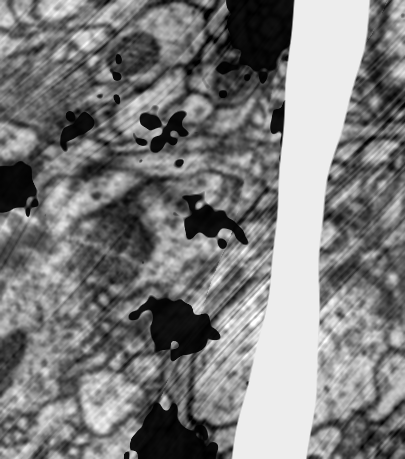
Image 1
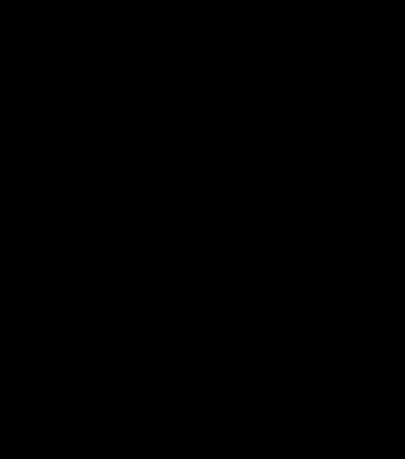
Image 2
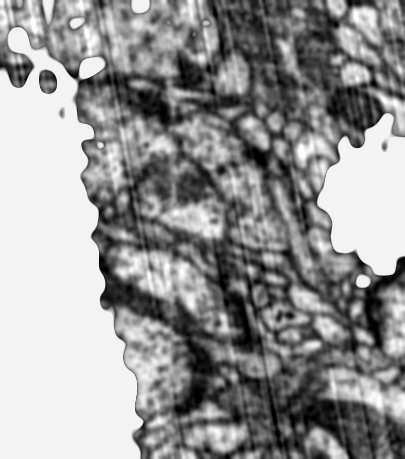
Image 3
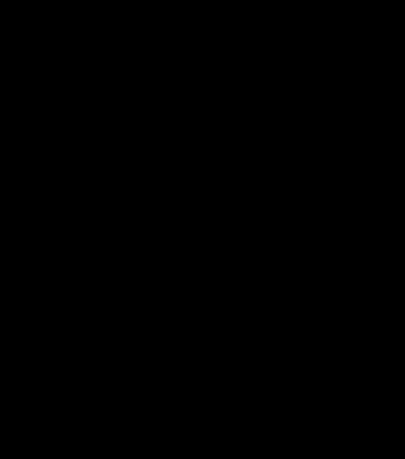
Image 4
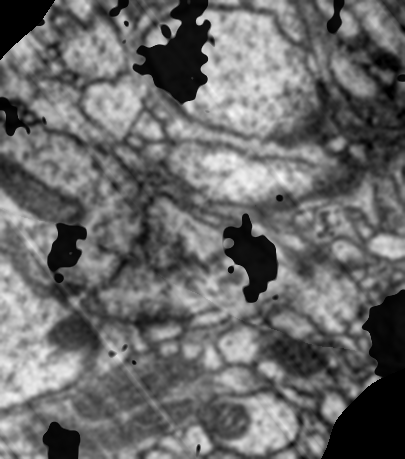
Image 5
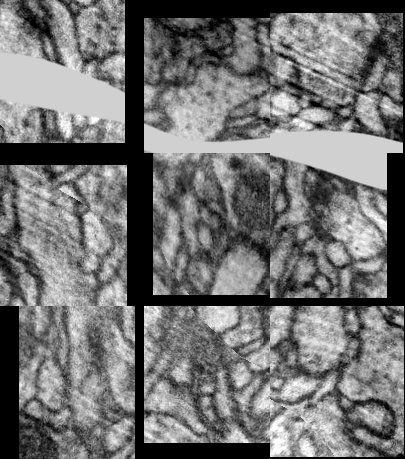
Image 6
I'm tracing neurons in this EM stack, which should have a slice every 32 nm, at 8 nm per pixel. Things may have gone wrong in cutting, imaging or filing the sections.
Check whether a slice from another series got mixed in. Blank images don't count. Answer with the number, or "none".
6

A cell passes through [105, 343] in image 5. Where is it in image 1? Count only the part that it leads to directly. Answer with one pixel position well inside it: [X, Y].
[13, 142]

